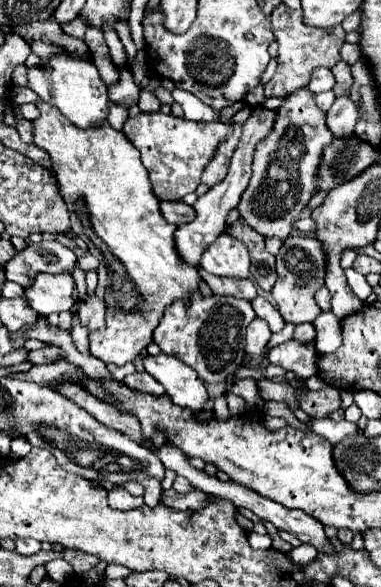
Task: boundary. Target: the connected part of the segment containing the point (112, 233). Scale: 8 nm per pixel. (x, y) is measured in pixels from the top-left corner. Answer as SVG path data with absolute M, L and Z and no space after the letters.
M36 101L40 109L40 117L34 121L34 145L48 151L52 157L52 167L56 171L56 179L60 183L60 193L64 201L84 201L84 207L90 213L90 223L94 235L88 237L80 231L80 237L86 241L88 251L100 257L98 267L98 283L106 289L106 329L90 333L90 351L94 357L104 363L124 365L142 355L142 351L152 343L152 331L160 323L164 315L164 307L172 301L180 299L190 305L190 297L200 289L200 271L198 265L186 263L174 243L176 225L166 223L160 213L160 199L156 197L148 171L142 165L140 151L126 139L122 131L112 129L108 123L100 127L100 131L84 131L72 125L56 107L44 101Z

